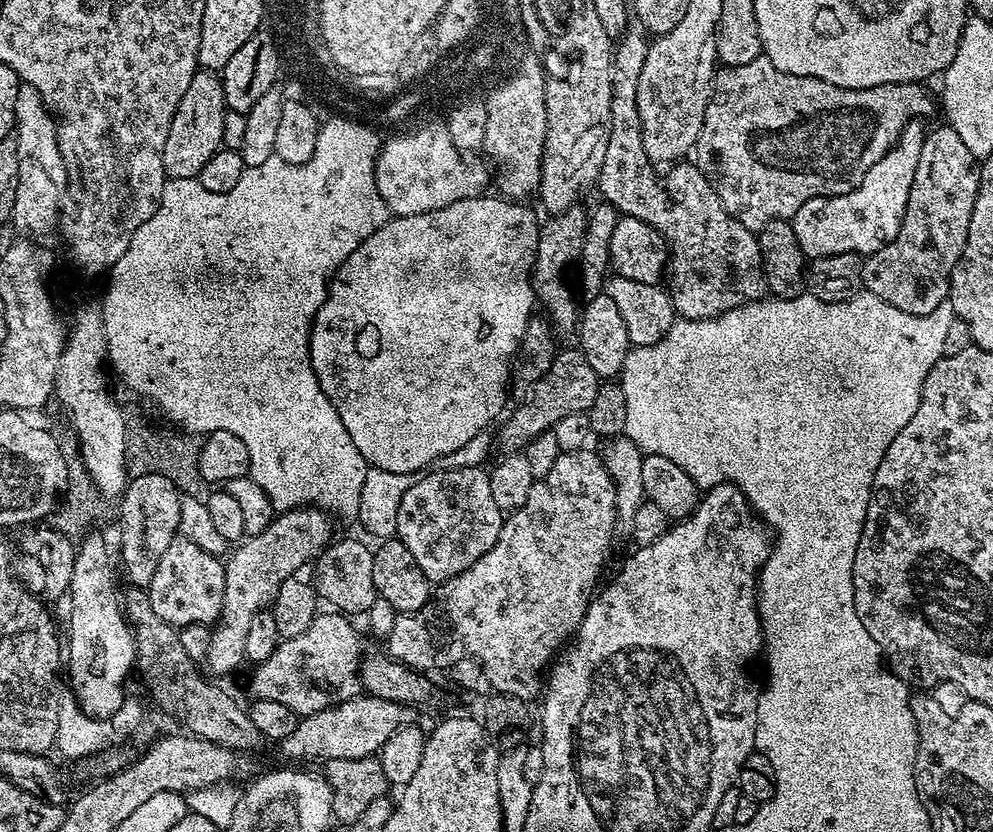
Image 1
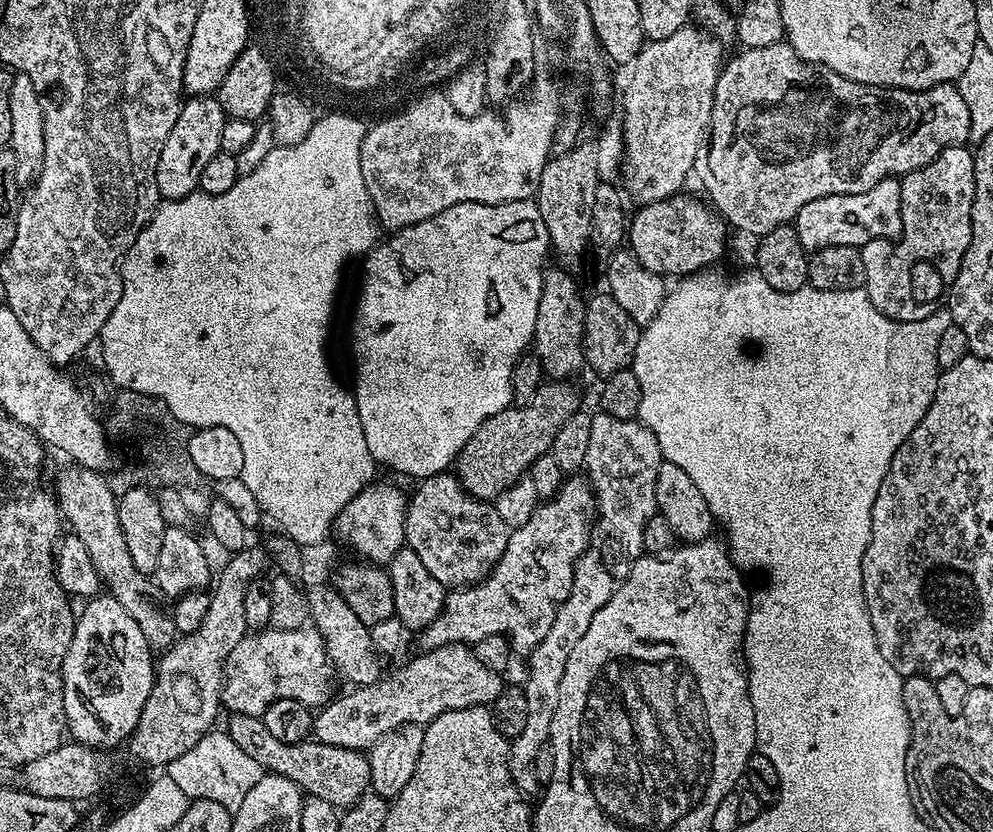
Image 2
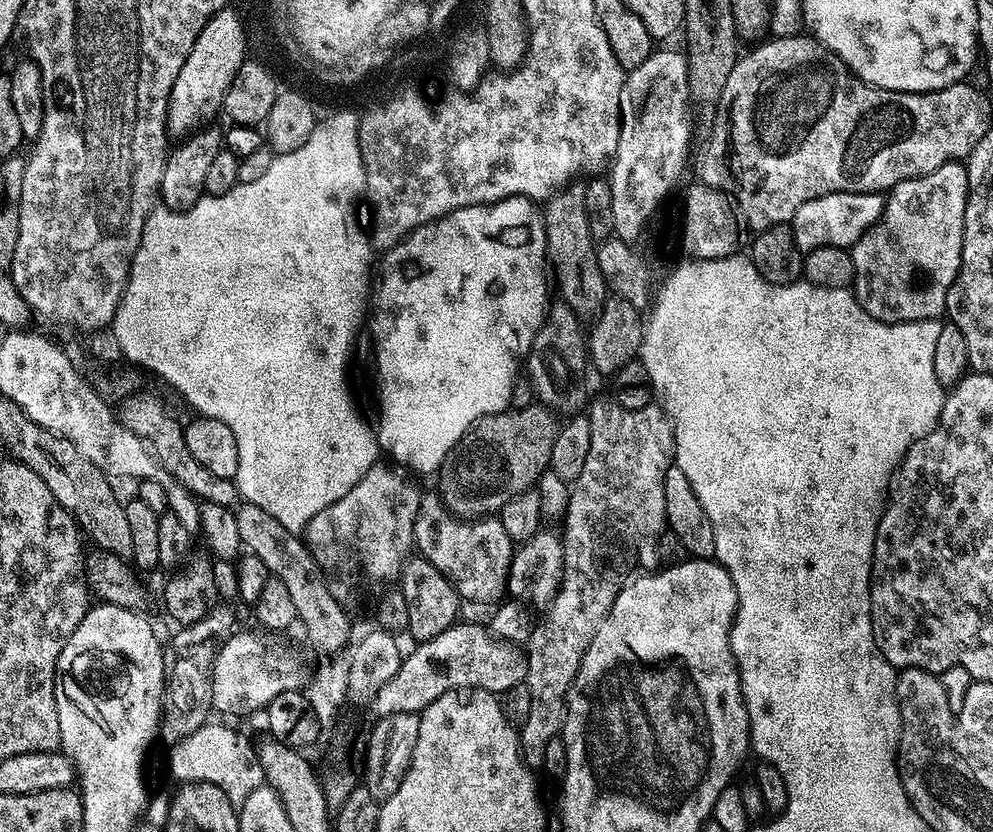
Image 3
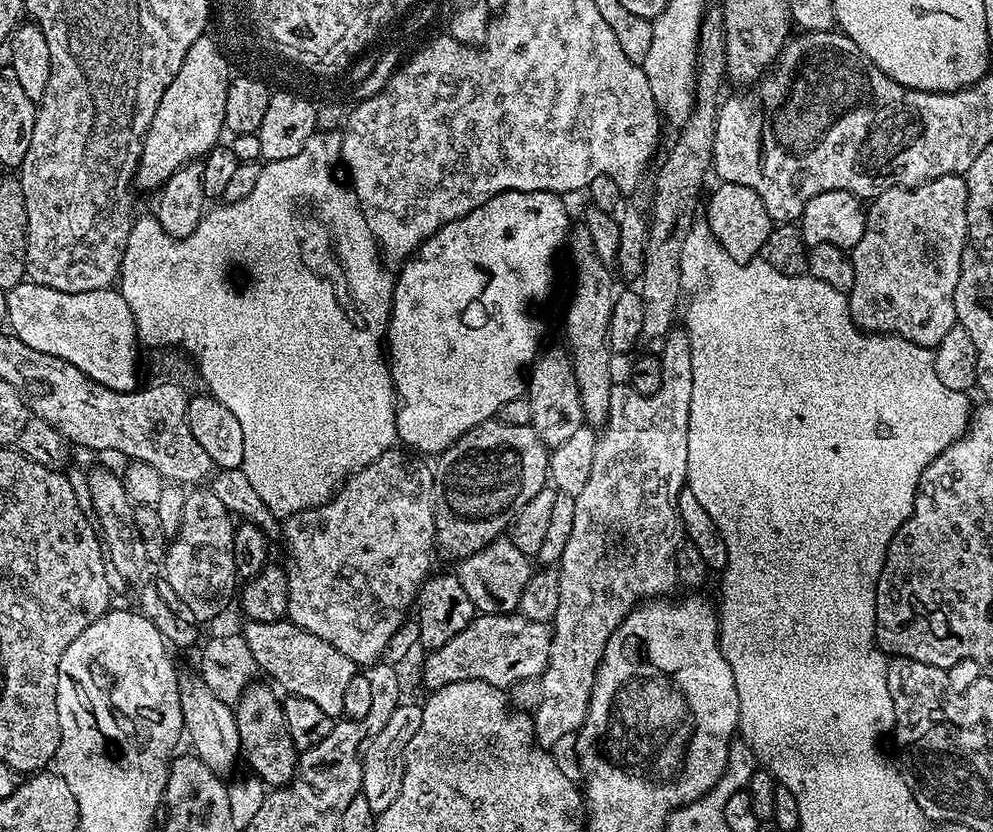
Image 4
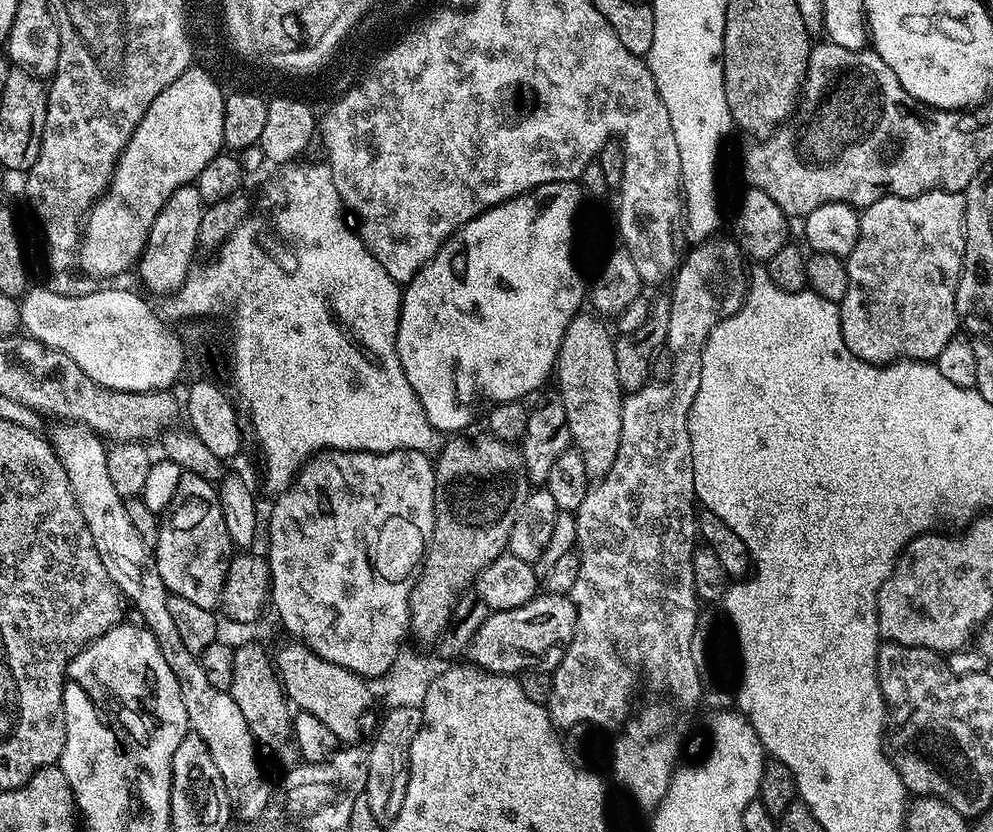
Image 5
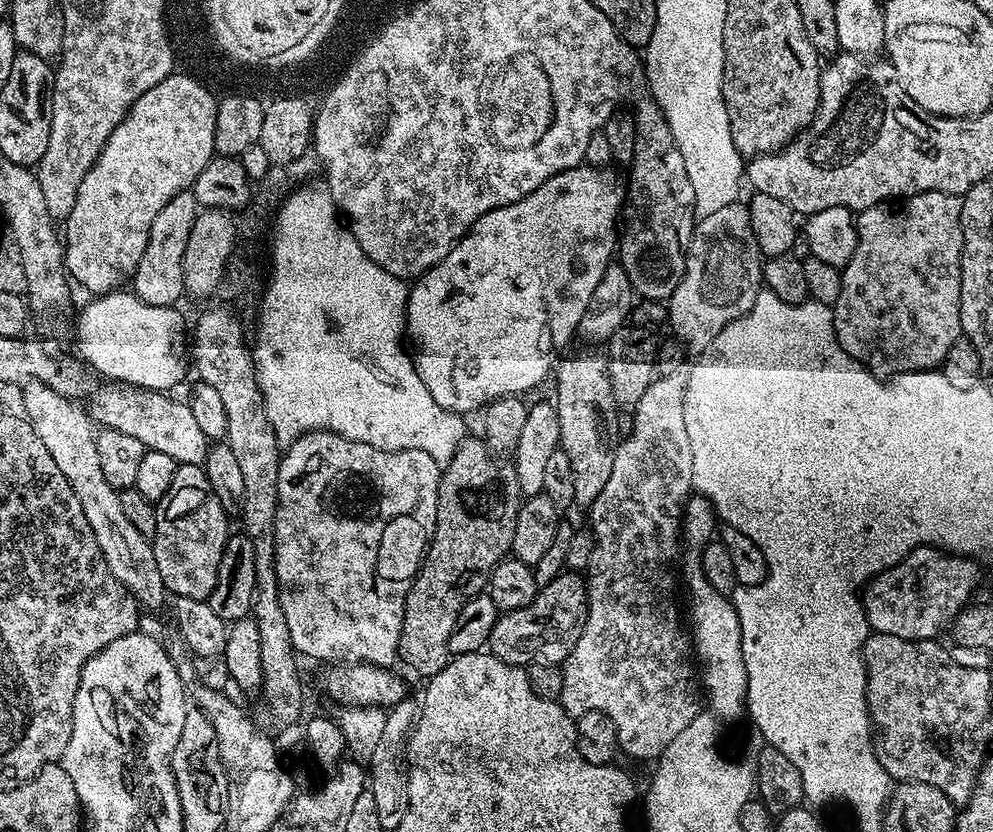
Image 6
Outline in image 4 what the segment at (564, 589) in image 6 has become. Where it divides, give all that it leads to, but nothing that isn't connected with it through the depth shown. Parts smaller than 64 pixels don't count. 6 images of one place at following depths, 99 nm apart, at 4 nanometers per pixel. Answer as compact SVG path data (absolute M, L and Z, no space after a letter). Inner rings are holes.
M519 614L507 616L477 615L476 619L458 634L458 638L450 638L446 646L438 646L431 649L425 655L423 668L423 687L435 690L442 686L450 686L459 680L481 680L495 688L509 689L514 682L519 680L535 680L544 673L545 666L550 658L550 646L552 645L552 629L542 621L530 621Z

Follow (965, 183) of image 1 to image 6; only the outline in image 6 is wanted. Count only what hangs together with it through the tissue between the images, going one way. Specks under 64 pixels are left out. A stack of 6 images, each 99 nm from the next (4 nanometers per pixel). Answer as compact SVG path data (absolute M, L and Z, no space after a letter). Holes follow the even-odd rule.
M917 192L916 195L901 199L899 202L876 204L873 208L865 208L856 216L856 249L850 262L844 265L840 277L842 278L842 294L838 294L838 302L832 308L834 330L842 350L850 354L858 363L869 368L875 376L887 378L898 376L903 372L930 372L943 365L950 346L961 339L960 330L960 259L964 245L964 231L962 230L963 199L945 192Z

